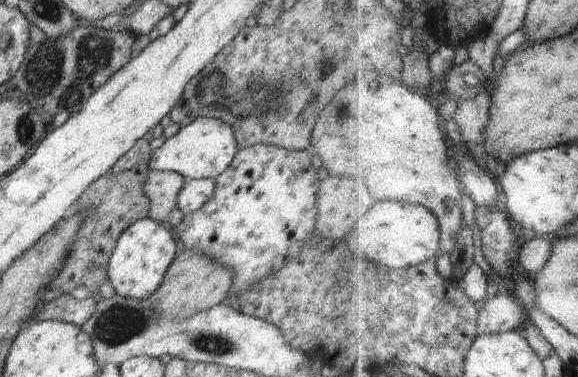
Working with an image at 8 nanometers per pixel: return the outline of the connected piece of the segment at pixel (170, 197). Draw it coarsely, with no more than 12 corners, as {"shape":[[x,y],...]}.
{"shape":[[151,170],[142,186],[148,218],[162,223],[176,208],[185,178]]}

